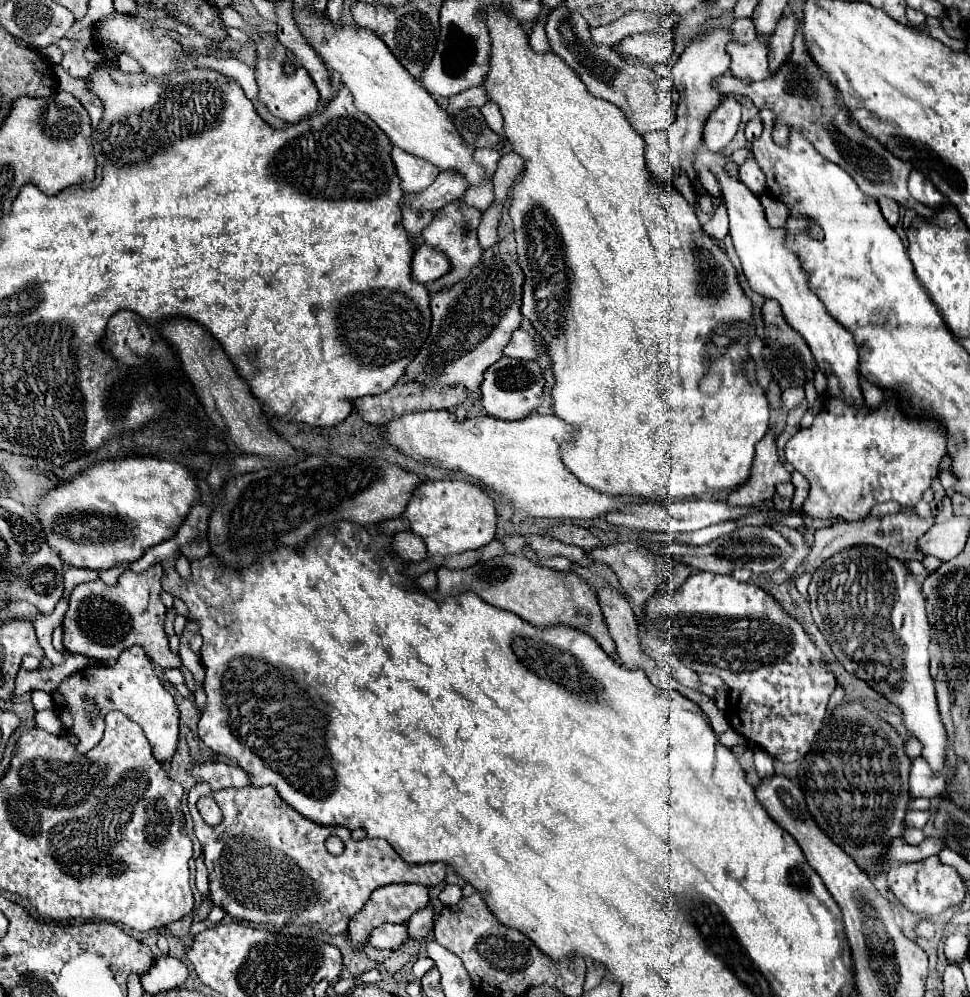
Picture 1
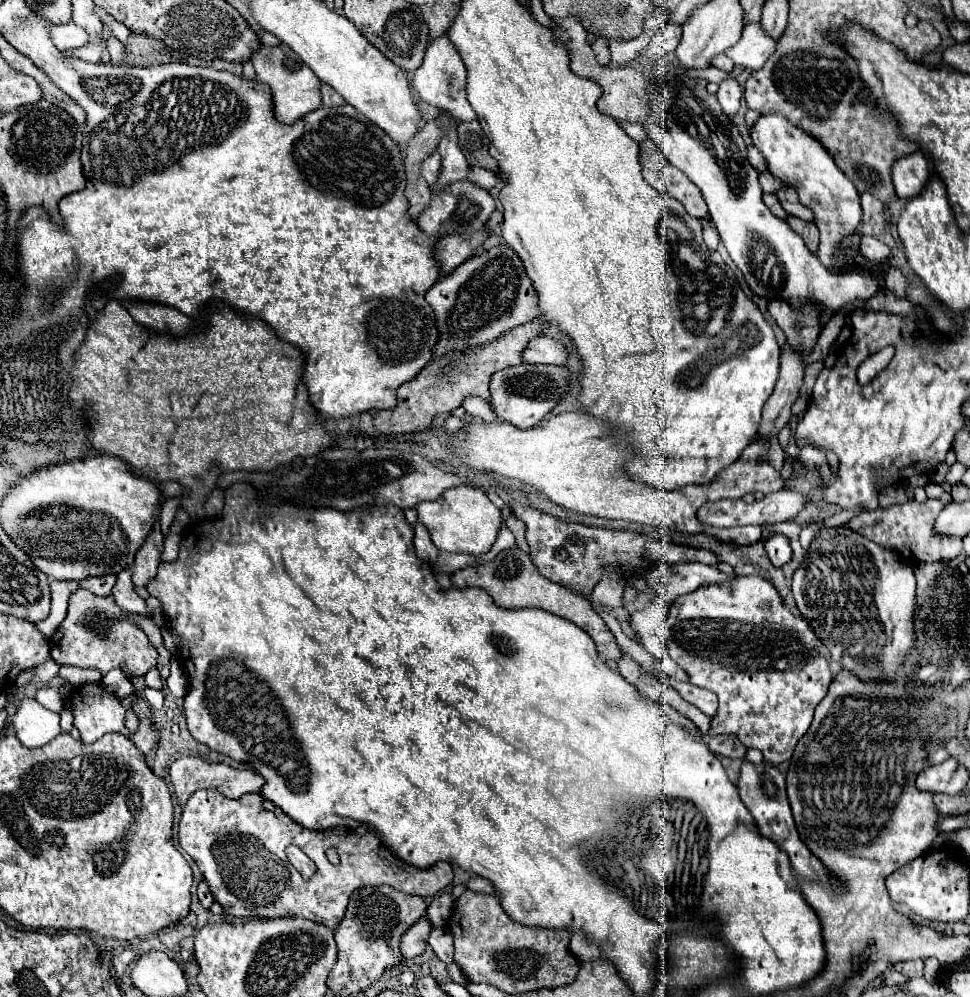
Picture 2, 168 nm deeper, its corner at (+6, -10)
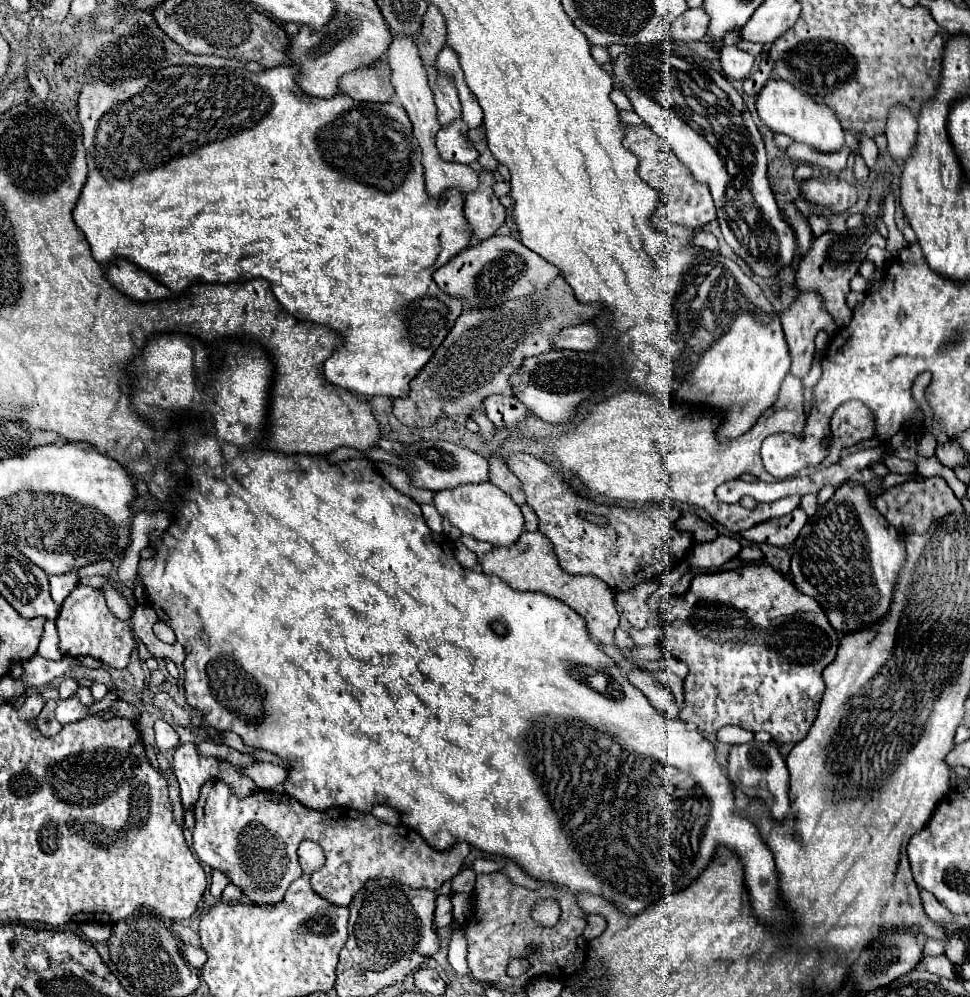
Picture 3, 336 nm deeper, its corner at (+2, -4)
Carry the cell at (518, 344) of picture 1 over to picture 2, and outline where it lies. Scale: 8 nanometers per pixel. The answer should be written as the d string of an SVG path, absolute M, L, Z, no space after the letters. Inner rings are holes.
M535 337L529 347L521 353L523 363L537 363L537 365L563 365L567 359L565 347L561 341L551 337Z

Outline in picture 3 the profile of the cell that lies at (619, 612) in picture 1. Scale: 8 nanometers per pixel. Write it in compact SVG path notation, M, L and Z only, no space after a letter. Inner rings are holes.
M635 669L627 675L629 683L633 687L637 687L647 699L649 703L659 711L659 713L665 713L671 705L675 705L675 697L671 691L667 691L659 681L655 681L653 677L649 677L649 673L641 671L641 669Z

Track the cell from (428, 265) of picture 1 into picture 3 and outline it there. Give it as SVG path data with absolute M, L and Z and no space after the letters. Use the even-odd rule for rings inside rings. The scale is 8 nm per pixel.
M481 171L479 175L479 189L475 193L467 193L465 197L465 213L467 221L473 227L473 235L477 241L483 241L505 223L507 209L499 203L493 193L493 173Z

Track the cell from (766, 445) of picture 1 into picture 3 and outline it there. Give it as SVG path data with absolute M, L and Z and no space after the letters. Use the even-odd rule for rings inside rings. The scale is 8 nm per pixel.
M803 291L797 295L797 299L779 313L781 323L783 323L783 331L785 331L785 339L789 343L789 353L791 353L791 375L803 379L809 369L811 369L811 361L813 361L813 353L815 353L815 335L817 331L827 331L829 335L837 333L837 325L833 321L833 317L823 309L823 297L821 293L815 291Z

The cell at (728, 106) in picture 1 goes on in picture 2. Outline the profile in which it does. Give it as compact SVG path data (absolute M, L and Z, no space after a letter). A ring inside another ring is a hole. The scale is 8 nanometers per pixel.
M725 79L721 81L719 85L719 91L717 91L717 101L723 109L723 113L733 119L735 113L739 111L739 103L741 103L741 87L737 85L735 79Z

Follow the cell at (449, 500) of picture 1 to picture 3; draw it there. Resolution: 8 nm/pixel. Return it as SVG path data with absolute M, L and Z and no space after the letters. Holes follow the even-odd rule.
M491 481L471 483L471 485L461 485L455 489L439 491L435 495L433 505L441 513L441 517L449 519L451 525L459 527L461 533L471 535L479 541L487 541L495 547L515 545L515 541L519 541L521 533L525 531L525 525L523 525L525 521L523 521L523 513L519 505L511 499L511 495L495 487Z

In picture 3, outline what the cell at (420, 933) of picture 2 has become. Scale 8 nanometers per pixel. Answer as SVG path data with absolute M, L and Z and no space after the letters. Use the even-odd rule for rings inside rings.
M439 895L437 897L437 909L435 909L435 927L445 927L453 923L453 907L451 907L451 897L449 895Z

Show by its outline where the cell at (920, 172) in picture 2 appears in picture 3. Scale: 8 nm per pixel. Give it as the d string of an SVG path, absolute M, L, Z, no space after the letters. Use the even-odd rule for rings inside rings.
M903 105L891 107L885 135L889 141L889 153L897 163L905 163L905 159L909 157L915 145L915 133L917 133L915 115L911 115L909 109L903 109Z

